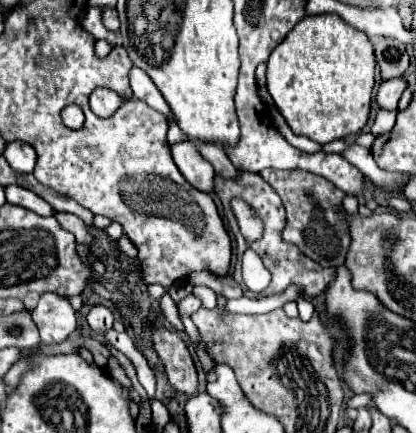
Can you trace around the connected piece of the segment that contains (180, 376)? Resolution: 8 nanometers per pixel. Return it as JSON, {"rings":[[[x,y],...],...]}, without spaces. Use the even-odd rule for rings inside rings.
{"rings":[[[154,326],[154,350],[166,368],[168,382],[174,390],[188,396],[198,392],[198,374],[188,344],[176,330]]]}

